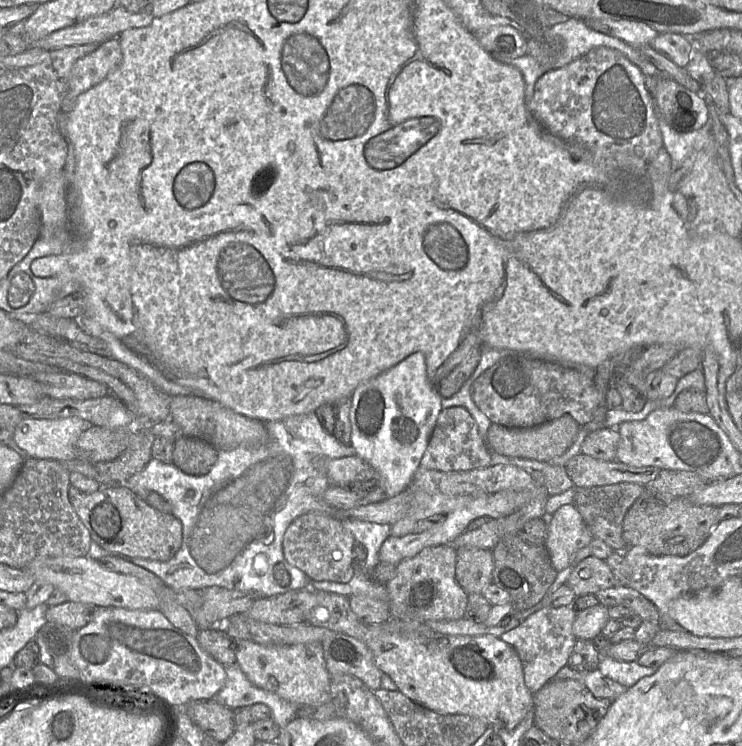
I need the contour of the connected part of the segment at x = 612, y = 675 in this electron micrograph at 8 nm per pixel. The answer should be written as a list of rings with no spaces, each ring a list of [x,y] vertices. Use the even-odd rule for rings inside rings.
[[[611,657],[601,658],[598,669],[608,678],[629,688],[644,677],[653,675],[657,669],[640,665],[637,661],[619,661]]]

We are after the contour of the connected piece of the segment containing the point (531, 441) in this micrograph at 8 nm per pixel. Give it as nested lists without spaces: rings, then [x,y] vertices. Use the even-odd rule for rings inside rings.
[[[569,415],[530,428],[507,427],[491,423],[484,441],[492,453],[533,459],[546,462],[550,466],[564,467],[573,457],[581,453],[581,444],[588,434],[583,431],[586,425],[587,423],[579,424]]]

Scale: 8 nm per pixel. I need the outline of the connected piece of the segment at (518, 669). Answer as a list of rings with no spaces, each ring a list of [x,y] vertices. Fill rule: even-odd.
[[[315,591],[313,592],[303,603],[304,619],[305,623],[315,625],[318,627],[324,627],[332,630],[333,632],[343,633],[348,636],[357,638],[364,642],[368,648],[372,651],[375,664],[386,675],[388,675],[396,684],[397,690],[408,697],[410,700],[419,704],[431,711],[439,713],[441,715],[468,715],[482,719],[487,722],[490,727],[495,730],[505,729],[513,730],[519,723],[525,718],[527,713],[534,708],[534,694],[531,693],[524,683],[524,674],[521,660],[515,651],[515,649],[509,644],[502,641],[499,637],[493,635],[479,635],[479,636],[454,636],[443,635],[440,633],[426,635],[427,637],[404,637],[402,635],[387,631],[381,624],[365,624],[361,622],[356,614],[350,608],[350,601],[347,596],[340,595],[327,591]]]

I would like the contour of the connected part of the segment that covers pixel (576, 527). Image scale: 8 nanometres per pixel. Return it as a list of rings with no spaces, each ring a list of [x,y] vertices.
[[[573,504],[561,506],[548,517],[545,548],[554,569],[559,572],[574,566],[574,556],[593,539]]]

